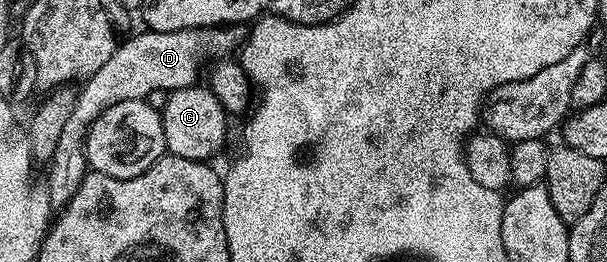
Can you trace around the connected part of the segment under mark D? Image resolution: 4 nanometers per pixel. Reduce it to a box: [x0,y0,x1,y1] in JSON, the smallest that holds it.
[46,26,242,210]

